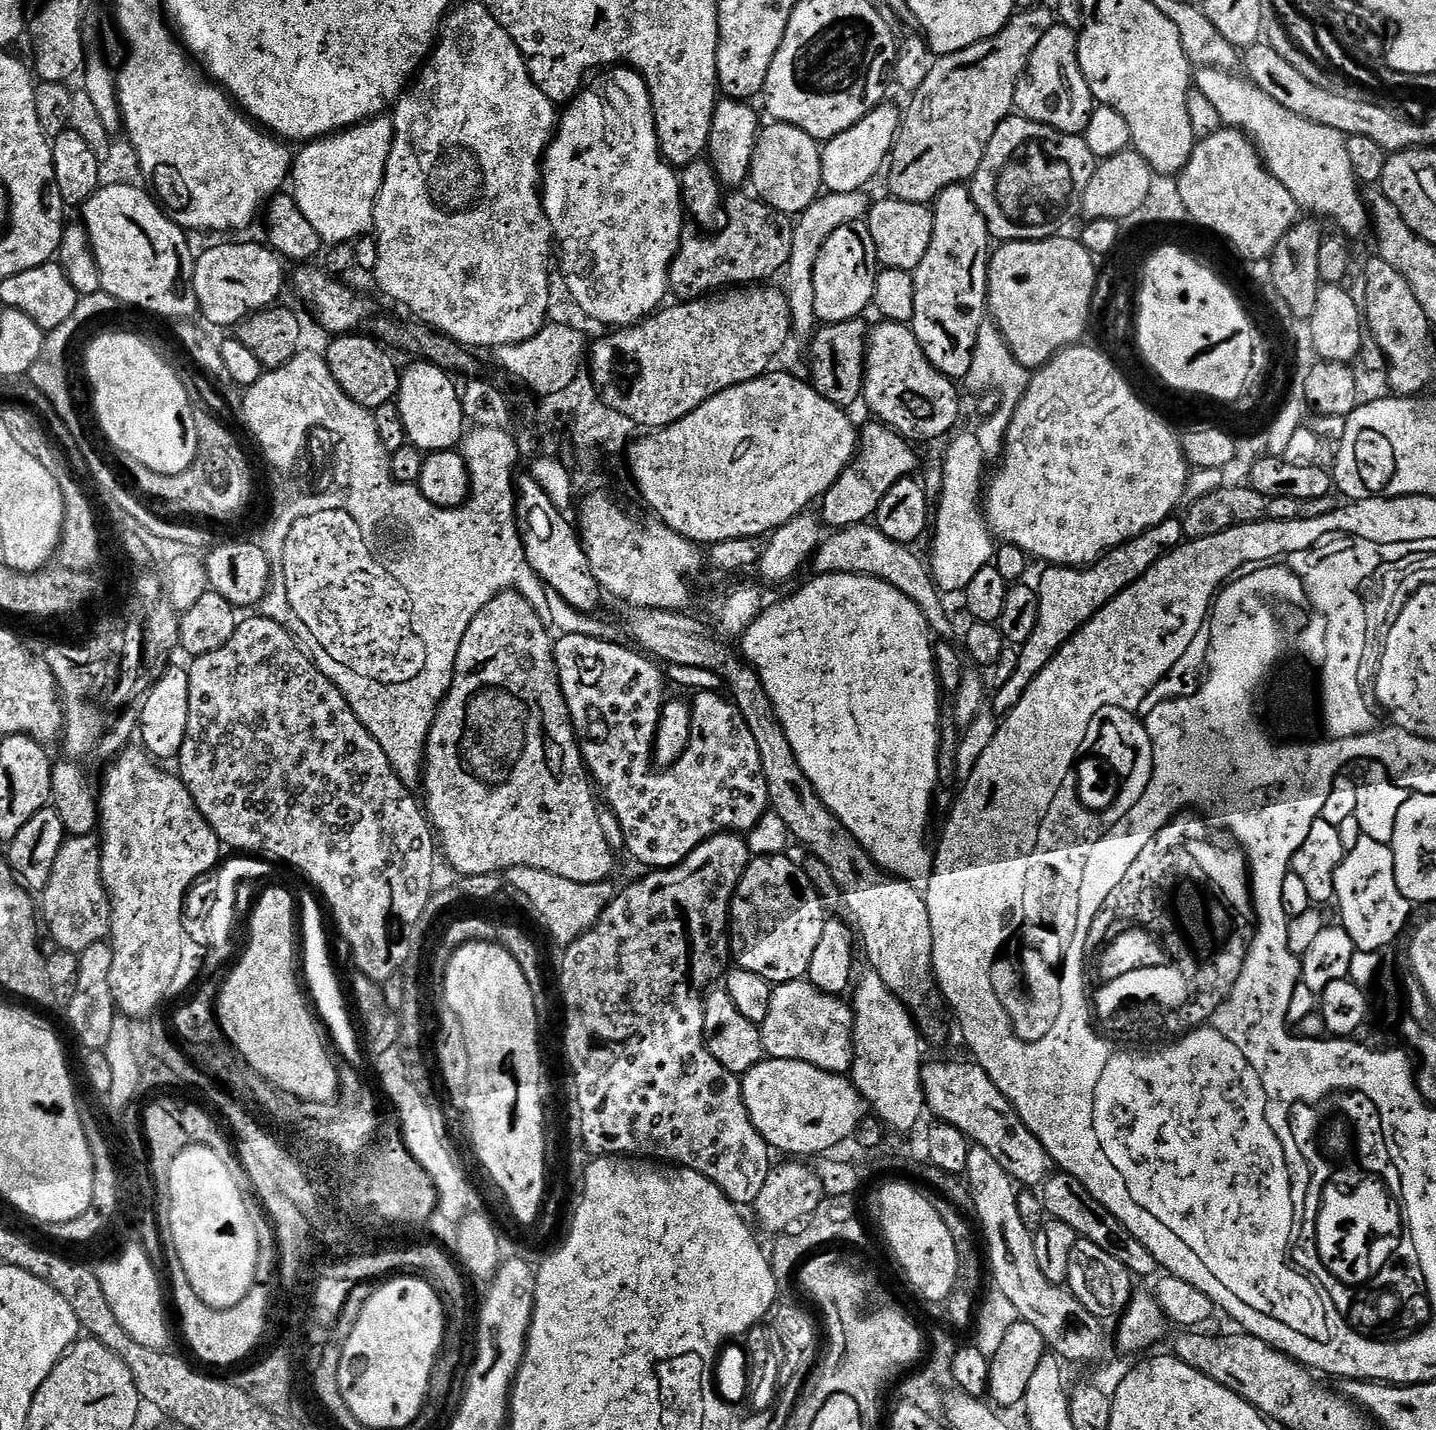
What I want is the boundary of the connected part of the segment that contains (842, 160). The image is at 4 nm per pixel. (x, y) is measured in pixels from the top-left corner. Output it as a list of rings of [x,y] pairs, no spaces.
[[[881,102],[875,109],[865,114],[856,125],[850,126],[844,133],[840,133],[827,141],[820,148],[820,183],[829,193],[833,192],[854,192],[859,193],[876,175],[881,175],[886,161],[892,151],[892,144],[896,140],[896,133],[900,130],[902,119],[901,109],[895,108],[889,102]]]

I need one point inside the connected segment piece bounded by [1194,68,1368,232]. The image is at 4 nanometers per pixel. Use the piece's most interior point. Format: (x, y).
(1311, 161)

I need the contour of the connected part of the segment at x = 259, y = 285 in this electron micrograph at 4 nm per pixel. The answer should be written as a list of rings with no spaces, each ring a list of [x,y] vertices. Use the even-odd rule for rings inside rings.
[[[216,244],[196,260],[192,268],[192,296],[204,315],[203,323],[231,329],[254,312],[273,307],[280,296],[280,264],[277,253],[260,244]]]

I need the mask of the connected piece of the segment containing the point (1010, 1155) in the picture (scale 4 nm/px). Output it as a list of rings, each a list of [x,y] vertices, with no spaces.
[[[975,1062],[969,1064],[928,1064],[920,1069],[920,1086],[923,1103],[927,1111],[932,1111],[937,1121],[956,1127],[973,1145],[985,1148],[1000,1164],[1005,1174],[1017,1185],[1039,1186],[1048,1179],[1053,1162],[1048,1151],[1038,1142],[1038,1138],[1020,1120],[1020,1115],[1006,1097],[998,1090],[996,1083],[988,1077],[986,1070]]]

